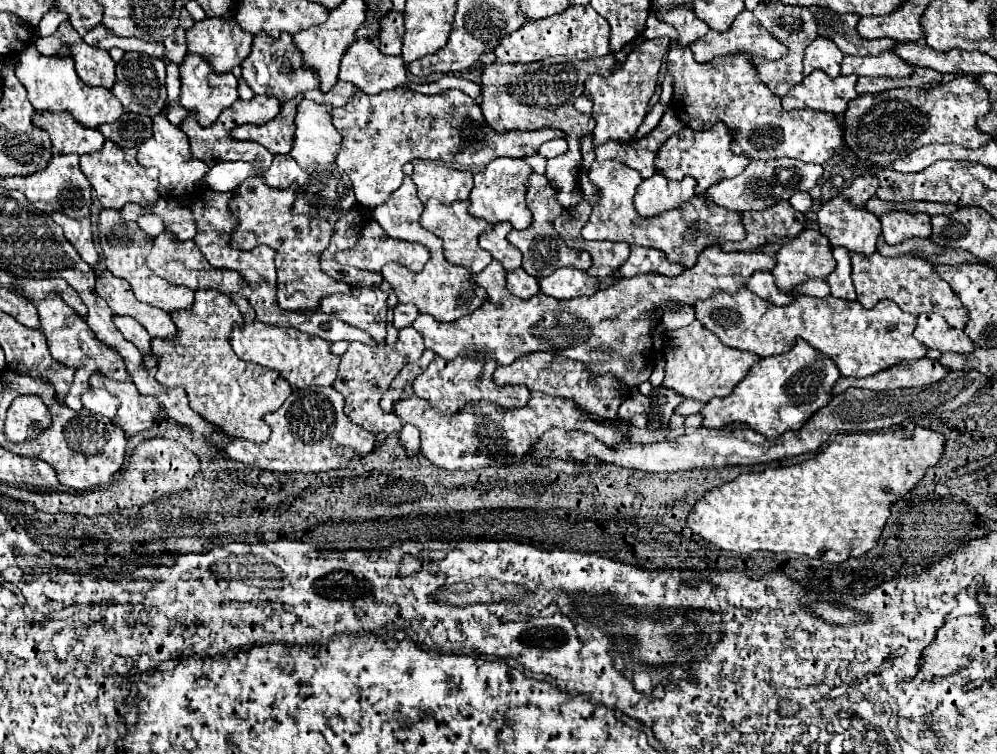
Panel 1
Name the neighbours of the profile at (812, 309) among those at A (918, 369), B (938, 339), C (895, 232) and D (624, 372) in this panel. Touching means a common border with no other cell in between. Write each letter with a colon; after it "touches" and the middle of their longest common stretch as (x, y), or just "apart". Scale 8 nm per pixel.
A: touches (882, 369)
B: touches (916, 337)
C: apart
D: touches (718, 293)

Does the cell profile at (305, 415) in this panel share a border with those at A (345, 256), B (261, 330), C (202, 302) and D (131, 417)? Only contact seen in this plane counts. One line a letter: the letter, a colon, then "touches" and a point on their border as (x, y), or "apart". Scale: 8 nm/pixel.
A: apart
B: touches (312, 385)
C: touches (266, 422)
D: apart

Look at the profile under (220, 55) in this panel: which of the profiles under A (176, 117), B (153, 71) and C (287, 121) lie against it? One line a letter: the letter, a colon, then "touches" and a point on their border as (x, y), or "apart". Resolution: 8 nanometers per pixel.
A: apart
B: apart
C: apart

